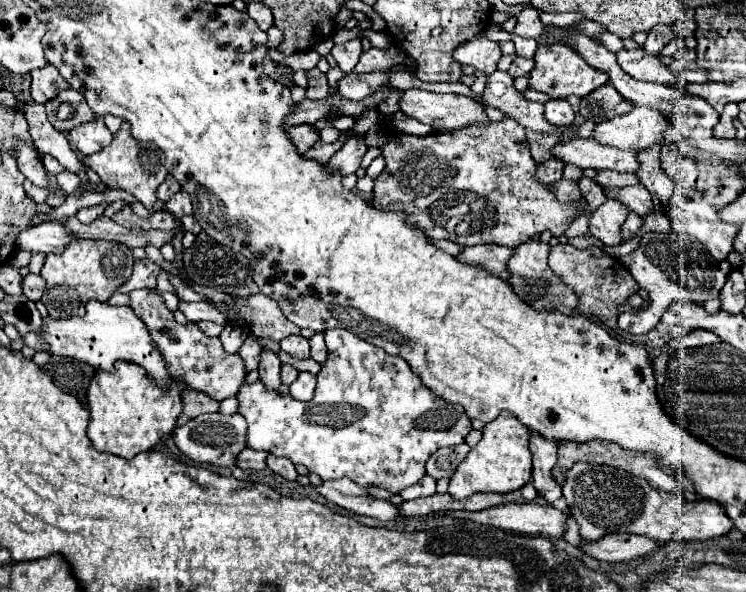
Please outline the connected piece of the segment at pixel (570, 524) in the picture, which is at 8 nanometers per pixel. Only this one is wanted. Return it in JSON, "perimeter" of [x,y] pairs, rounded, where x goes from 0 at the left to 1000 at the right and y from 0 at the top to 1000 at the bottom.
{"perimeter":[[[765,870],[760,877],[760,895],[757,895],[755,909],[772,924],[775,924],[779,917],[780,910],[776,900],[776,887]]]}

